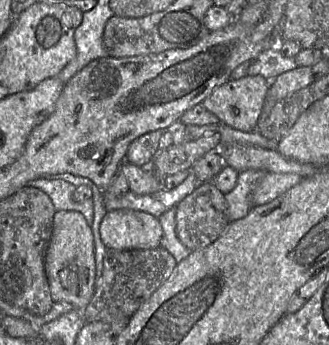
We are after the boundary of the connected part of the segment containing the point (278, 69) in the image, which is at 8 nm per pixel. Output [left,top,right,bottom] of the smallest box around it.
[230,45,297,81]

